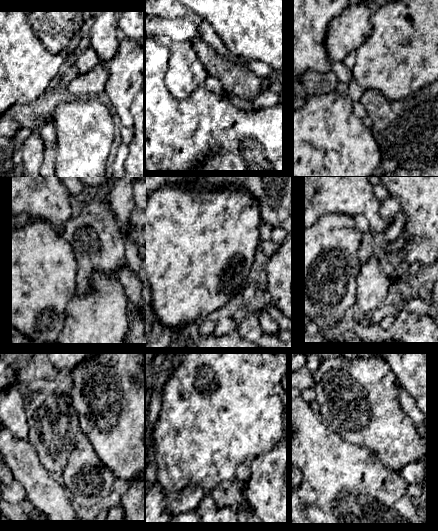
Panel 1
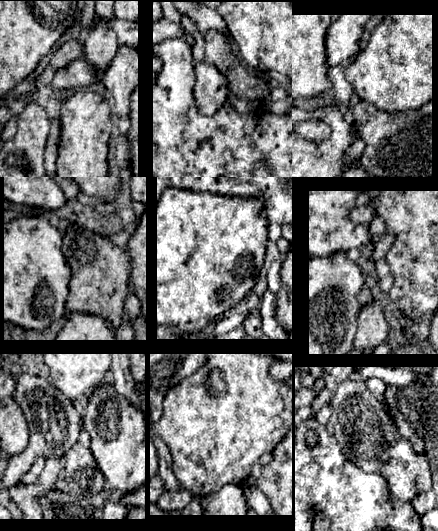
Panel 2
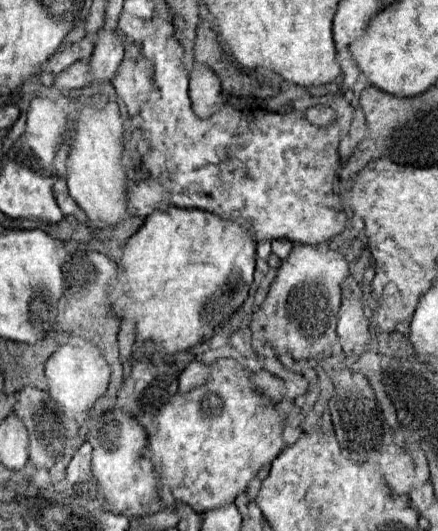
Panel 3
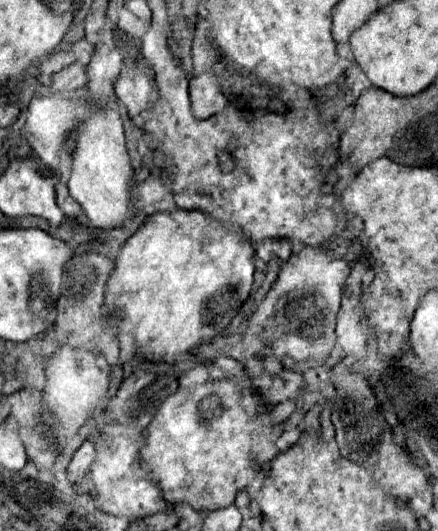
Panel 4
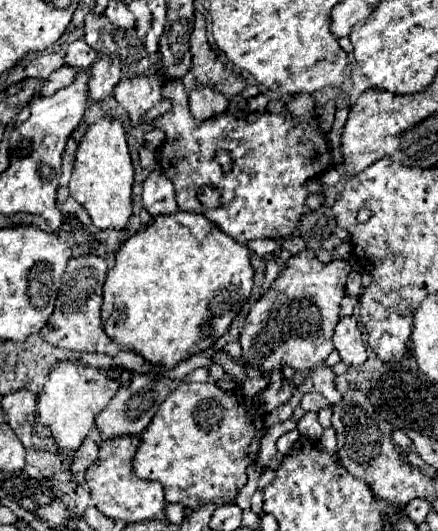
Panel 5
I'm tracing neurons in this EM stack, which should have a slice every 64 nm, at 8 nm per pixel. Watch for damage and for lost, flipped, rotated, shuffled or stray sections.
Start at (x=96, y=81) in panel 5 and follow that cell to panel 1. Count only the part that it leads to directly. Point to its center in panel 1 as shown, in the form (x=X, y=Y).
(x=104, y=40)

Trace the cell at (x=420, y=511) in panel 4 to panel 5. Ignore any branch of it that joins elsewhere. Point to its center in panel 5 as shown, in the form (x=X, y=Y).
(x=418, y=510)

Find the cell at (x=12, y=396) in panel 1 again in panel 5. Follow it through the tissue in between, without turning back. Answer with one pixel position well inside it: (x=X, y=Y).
(x=7, y=453)

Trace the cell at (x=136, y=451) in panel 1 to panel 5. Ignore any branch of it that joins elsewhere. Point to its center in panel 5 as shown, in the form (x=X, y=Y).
(x=118, y=494)

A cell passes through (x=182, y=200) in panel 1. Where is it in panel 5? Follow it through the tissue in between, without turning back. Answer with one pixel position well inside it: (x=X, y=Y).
(x=174, y=290)

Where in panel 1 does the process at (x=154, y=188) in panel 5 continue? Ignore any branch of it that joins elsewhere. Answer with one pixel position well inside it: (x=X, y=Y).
(x=145, y=195)

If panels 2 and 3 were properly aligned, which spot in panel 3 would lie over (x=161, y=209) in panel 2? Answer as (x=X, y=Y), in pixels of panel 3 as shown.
(x=150, y=224)

